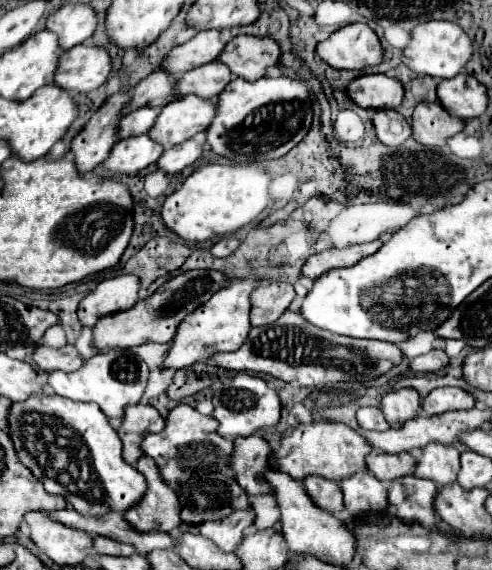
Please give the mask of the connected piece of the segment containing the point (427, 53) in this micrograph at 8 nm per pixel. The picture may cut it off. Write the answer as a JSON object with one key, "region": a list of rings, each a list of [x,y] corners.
{"region":[[[433,20],[419,24],[411,32],[411,42],[405,48],[405,64],[417,74],[427,74],[433,78],[455,78],[459,72],[465,70],[467,62],[473,58],[473,52],[473,42],[461,26],[447,20]]]}

